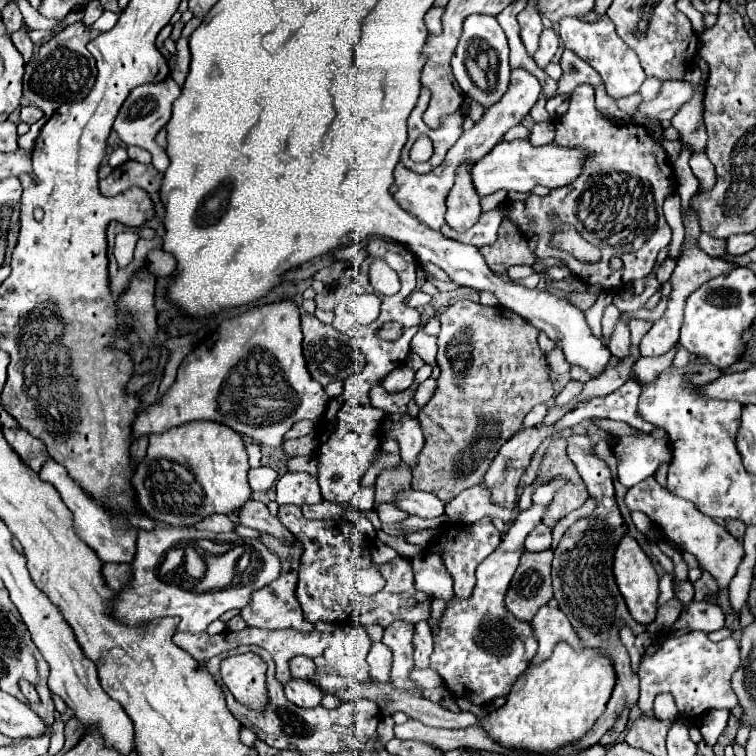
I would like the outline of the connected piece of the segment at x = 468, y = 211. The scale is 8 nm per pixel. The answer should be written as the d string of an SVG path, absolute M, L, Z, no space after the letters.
M473 162L461 164L461 168L457 168L455 186L451 188L451 192L447 196L445 222L457 232L469 230L473 224L477 224L479 214L481 214L479 196L471 182L471 172L469 172L471 166L473 166Z

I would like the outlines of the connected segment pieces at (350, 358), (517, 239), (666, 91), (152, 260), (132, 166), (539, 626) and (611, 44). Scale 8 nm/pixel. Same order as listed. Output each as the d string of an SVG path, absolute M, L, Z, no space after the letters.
M301 310L301 328L303 328L303 356L307 360L307 370L311 372L311 376L321 382L323 386L327 386L329 382L341 380L345 382L351 374L355 374L355 346L353 342L337 332L333 326L327 326L323 322L319 322L313 314L307 314Z
M507 216L501 222L497 242L491 246L483 246L481 254L485 256L489 268L497 274L503 274L513 264L531 266L535 262L535 254L529 250L525 234Z
M669 80L661 84L659 94L649 100L649 102L641 102L637 112L631 116L633 124L643 126L645 120L655 120L655 122L663 122L663 120L671 120L675 116L675 112L693 96L693 84L683 82L683 80Z
M153 250L153 252L149 252L147 260L149 260L149 264L147 264L149 272L151 272L153 276L157 276L157 278L171 276L173 270L175 270L175 266L177 266L175 260L173 260L173 256L169 256L167 252L157 252L157 250Z
M127 160L125 164L117 166L105 180L99 182L99 190L103 196L117 196L121 192L125 192L127 188L139 186L143 190L147 190L149 198L153 200L155 208L161 206L159 198L157 198L157 188L161 184L161 172L155 172L155 168L151 164L139 164L133 160Z
M551 606L539 608L539 612L535 614L531 624L533 624L535 636L539 640L539 650L537 650L537 656L533 658L533 662L541 662L541 660L549 658L553 652L553 646L561 640L571 644L575 650L583 648L581 640L573 632L567 616L559 608L551 608Z
M603 16L593 24L581 22L577 18L563 18L559 22L559 36L563 40L563 46L579 54L587 64L591 64L603 78L603 84L607 88L607 94L613 98L623 98L629 94L635 94L639 86L645 80L645 72L637 60L637 54L617 36L613 22Z

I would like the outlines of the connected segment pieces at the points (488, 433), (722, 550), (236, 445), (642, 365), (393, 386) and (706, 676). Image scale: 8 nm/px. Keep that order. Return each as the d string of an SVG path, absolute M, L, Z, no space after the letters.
M459 300L439 320L437 364L441 376L433 398L419 412L425 446L419 454L419 464L413 468L411 488L431 492L447 502L483 482L501 444L521 428L525 414L533 406L549 404L555 390L537 344L539 330L515 312Z
M653 476L637 484L637 488L631 488L625 504L629 506L629 510L641 510L643 514L647 514L651 522L655 522L665 532L665 536L669 536L671 542L675 542L681 550L691 552L699 560L701 568L717 580L719 588L729 588L727 584L735 576L745 550L743 544L735 540L723 526L719 526L713 518L703 516L691 502L675 496L667 488L661 488Z
M189 422L149 438L147 456L137 466L131 486L147 518L169 526L195 526L211 514L237 514L251 500L247 470L247 452L237 432L217 422Z
M671 350L663 356L649 356L649 358L639 358L635 364L633 364L633 374L635 378L641 382L641 384L647 384L647 382L653 382L667 366L671 366L673 362L673 356L675 356L677 350Z
M401 366L401 368L395 368L385 380L383 380L383 388L387 392L403 392L407 390L407 386L413 382L413 372L409 376L411 370L407 370L407 366Z
M689 632L685 636L659 636L661 648L653 656L641 658L639 680L641 680L641 698L639 708L645 714L651 714L653 700L661 692L669 692L675 698L679 710L685 710L689 716L697 718L715 708L735 708L737 696L731 690L731 674L739 664L739 644L733 638L711 642L707 632Z

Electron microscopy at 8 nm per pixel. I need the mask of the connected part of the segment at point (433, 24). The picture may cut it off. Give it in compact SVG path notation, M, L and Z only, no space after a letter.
M429 8L429 12L425 14L425 24L427 24L427 30L429 30L429 36L435 36L435 34L441 34L441 16L443 16L443 8Z

